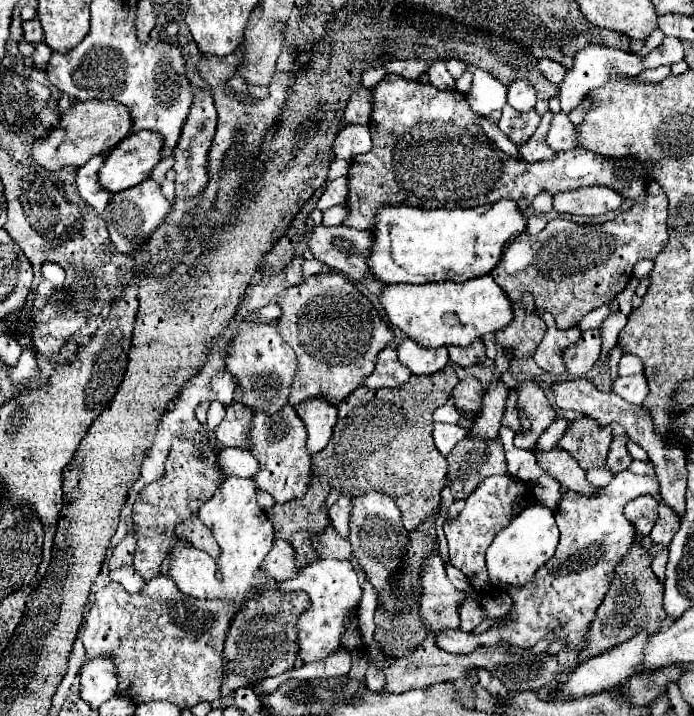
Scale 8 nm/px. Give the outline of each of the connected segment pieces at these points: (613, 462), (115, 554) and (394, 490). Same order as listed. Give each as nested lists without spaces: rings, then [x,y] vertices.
[[[615,436],[613,442],[611,442],[611,448],[609,448],[609,454],[607,454],[607,462],[605,466],[611,468],[611,472],[619,474],[623,472],[629,464],[631,464],[631,456],[627,454],[627,436]]]
[[[132,518],[127,520],[128,533],[125,536],[125,540],[113,548],[111,552],[111,558],[109,558],[109,570],[115,570],[119,566],[125,566],[125,564],[133,564],[133,552],[136,548],[136,534],[135,527],[133,526]]]
[[[449,364],[439,374],[411,376],[407,384],[397,388],[357,388],[339,404],[331,440],[311,458],[315,480],[311,480],[311,488],[307,488],[305,498],[275,504],[267,512],[275,528],[275,538],[281,538],[295,548],[295,568],[307,566],[317,558],[311,536],[323,532],[331,522],[325,508],[325,500],[331,490],[339,490],[341,496],[359,496],[373,490],[391,496],[399,506],[403,526],[407,530],[417,528],[431,516],[433,508],[441,502],[439,492],[447,476],[447,460],[433,444],[431,416],[437,406],[447,402],[447,396],[457,382],[455,366]]]

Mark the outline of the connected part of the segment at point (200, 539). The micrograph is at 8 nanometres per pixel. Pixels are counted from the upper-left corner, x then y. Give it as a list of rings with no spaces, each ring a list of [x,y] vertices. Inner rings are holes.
[[[193,515],[185,520],[185,522],[179,524],[175,529],[175,536],[191,540],[195,548],[201,548],[201,550],[209,552],[213,558],[219,556],[217,540],[213,538],[211,530],[199,520],[197,515]]]

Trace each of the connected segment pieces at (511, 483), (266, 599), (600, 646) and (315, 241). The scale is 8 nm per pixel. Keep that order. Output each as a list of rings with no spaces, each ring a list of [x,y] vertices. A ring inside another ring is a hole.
[[[505,474],[505,476],[487,476],[479,484],[479,488],[475,488],[475,492],[467,498],[465,510],[459,514],[459,518],[455,518],[455,520],[451,520],[449,524],[443,526],[447,542],[449,542],[451,564],[455,568],[459,568],[469,578],[469,582],[473,584],[474,589],[478,592],[486,593],[499,590],[493,584],[489,584],[487,570],[485,570],[485,550],[491,544],[497,530],[501,530],[509,524],[515,498],[519,500],[519,504],[529,506],[529,496],[525,492],[527,492],[525,484],[521,480],[509,476],[509,474]]]
[[[275,588],[261,590],[251,600],[247,600],[247,604],[243,604],[243,608],[233,618],[225,640],[223,656],[227,656],[227,672],[221,686],[223,696],[233,694],[237,688],[249,686],[251,682],[277,676],[293,668],[299,648],[295,624],[307,606],[311,606],[311,602],[305,592],[279,592]]]
[[[635,542],[625,560],[615,568],[611,588],[603,604],[597,608],[597,616],[591,624],[591,630],[587,632],[587,644],[579,652],[577,660],[589,660],[591,656],[599,656],[599,652],[607,652],[615,648],[615,644],[623,644],[623,640],[629,640],[643,628],[647,628],[647,632],[659,632],[659,626],[665,620],[663,584],[653,574],[651,560],[651,554],[647,554],[643,546]]]
[[[317,226],[309,240],[309,250],[317,260],[341,274],[347,274],[353,282],[365,282],[371,276],[371,272],[367,272],[367,248],[371,248],[371,230],[361,232],[349,226]]]

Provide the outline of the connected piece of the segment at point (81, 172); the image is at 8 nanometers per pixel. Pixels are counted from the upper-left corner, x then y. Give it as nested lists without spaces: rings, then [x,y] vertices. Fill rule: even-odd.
[[[93,156],[85,166],[77,170],[77,188],[81,198],[91,204],[99,214],[105,210],[109,202],[109,192],[99,184],[99,168],[103,166],[103,160],[107,156]]]

